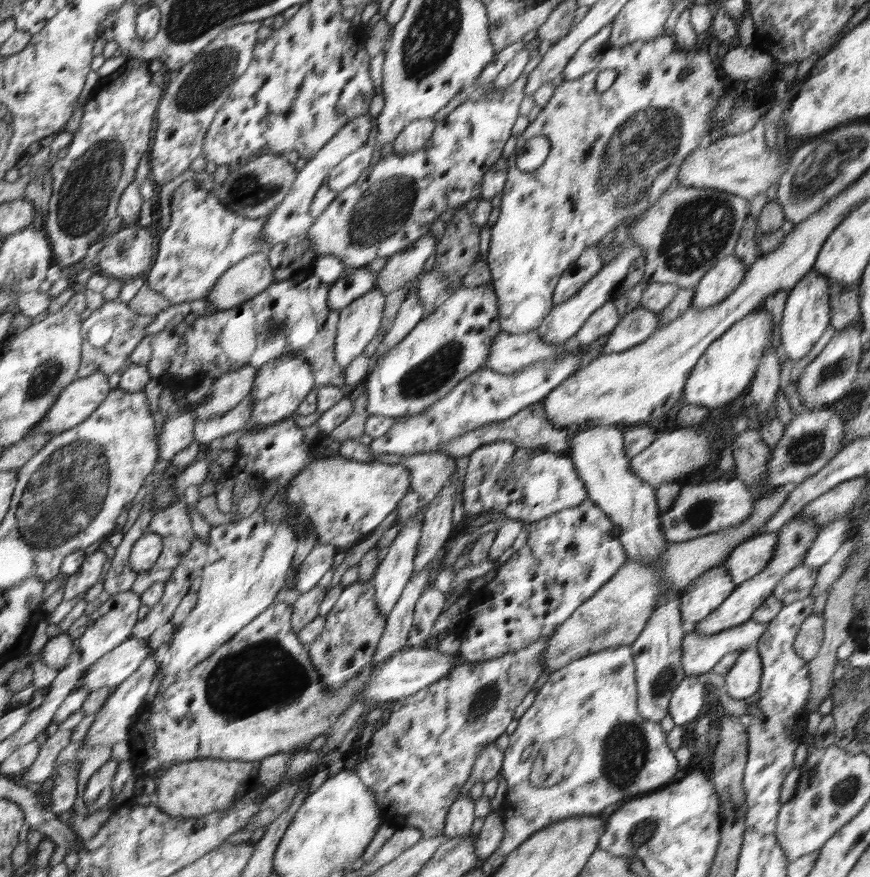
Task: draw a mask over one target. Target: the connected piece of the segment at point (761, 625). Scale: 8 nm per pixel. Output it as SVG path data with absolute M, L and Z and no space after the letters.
M754 618L714 636L702 636L702 633L697 633L693 627L685 627L683 666L686 677L712 672L720 659L730 652L744 652L748 648L756 647L766 630L768 624Z

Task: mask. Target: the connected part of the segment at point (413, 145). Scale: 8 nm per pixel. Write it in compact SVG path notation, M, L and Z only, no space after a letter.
M422 118L410 123L396 139L393 140L393 152L396 155L410 155L425 146L433 136L437 123L433 118Z

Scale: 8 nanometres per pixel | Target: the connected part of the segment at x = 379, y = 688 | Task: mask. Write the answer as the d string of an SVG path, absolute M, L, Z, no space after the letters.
M285 601L273 604L250 623L246 632L238 635L218 650L205 663L182 676L176 684L165 685L150 698L145 709L136 719L130 734L131 762L136 774L164 777L173 766L198 759L238 759L261 761L265 756L276 752L292 752L302 743L312 742L328 730L354 702L354 698L364 698L368 708L381 703L392 703L416 695L418 691L439 682L454 669L452 665L462 664L458 654L448 655L439 650L422 648L402 648L396 651L380 669L372 669L372 663L361 675L350 680L345 687L336 691L326 689L322 674L311 662L308 646L297 636L292 627L293 606Z

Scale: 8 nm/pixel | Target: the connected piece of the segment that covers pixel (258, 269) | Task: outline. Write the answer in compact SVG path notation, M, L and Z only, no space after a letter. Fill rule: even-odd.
M253 254L222 276L206 300L210 306L216 306L216 310L228 311L261 295L274 282L273 267L266 256Z

